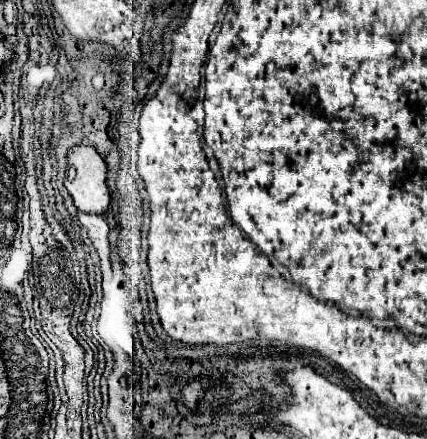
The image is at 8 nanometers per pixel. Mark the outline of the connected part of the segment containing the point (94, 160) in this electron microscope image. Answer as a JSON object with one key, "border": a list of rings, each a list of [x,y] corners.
{"border":[[[75,145],[67,153],[67,179],[65,189],[73,197],[73,203],[83,213],[105,213],[111,197],[105,185],[107,165],[95,147]]]}

